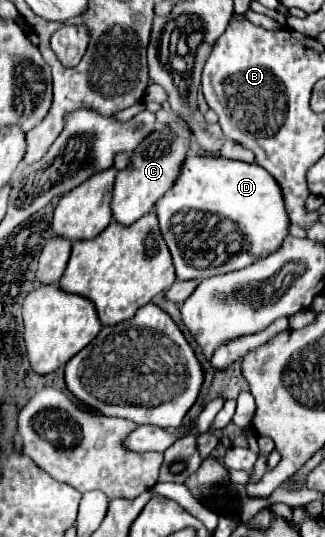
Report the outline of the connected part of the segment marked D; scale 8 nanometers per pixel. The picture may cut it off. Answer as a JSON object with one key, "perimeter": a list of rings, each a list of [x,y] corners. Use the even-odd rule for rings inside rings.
{"perimeter":[[[190,155],[184,163],[184,171],[182,171],[180,179],[176,181],[176,187],[172,187],[172,191],[168,191],[168,195],[164,195],[164,199],[160,199],[160,203],[156,203],[156,213],[158,213],[160,231],[170,249],[172,259],[174,259],[176,275],[180,281],[188,281],[188,279],[200,281],[200,279],[206,279],[212,275],[244,269],[244,267],[256,263],[258,259],[266,259],[290,235],[290,217],[284,207],[284,195],[280,193],[276,179],[256,163],[232,161],[226,157]],[[176,211],[212,211],[214,215],[232,219],[240,227],[240,231],[244,231],[240,249],[244,247],[244,241],[248,239],[248,251],[240,251],[240,255],[236,255],[236,259],[230,259],[230,255],[234,255],[238,251],[228,251],[226,247],[222,249],[222,243],[220,243],[220,245],[216,245],[216,251],[208,249],[208,257],[212,257],[212,259],[206,259],[206,247],[202,247],[202,249],[194,247],[198,251],[186,251],[186,247],[180,245],[184,251],[182,253],[178,247],[178,241],[171,231],[170,219],[172,219],[172,215],[176,215]]]}

